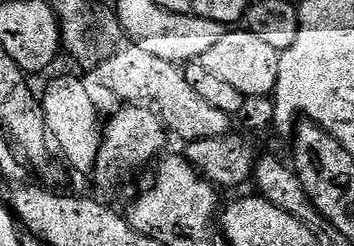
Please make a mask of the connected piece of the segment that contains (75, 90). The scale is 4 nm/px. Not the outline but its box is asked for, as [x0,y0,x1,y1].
[41,75,103,175]

